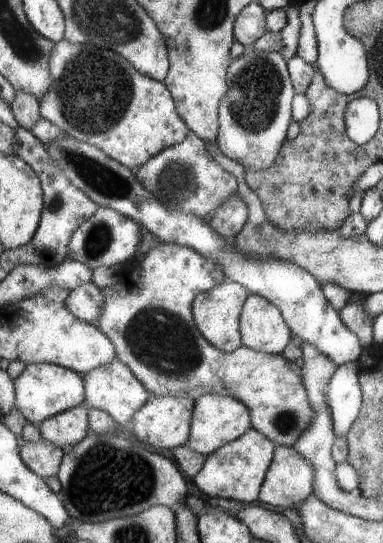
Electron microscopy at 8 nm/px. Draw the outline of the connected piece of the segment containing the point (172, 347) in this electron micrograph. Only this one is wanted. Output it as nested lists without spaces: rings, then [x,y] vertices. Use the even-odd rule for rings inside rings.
[[[160,242],[160,244],[157,244],[145,255],[124,264],[119,272],[119,281],[113,287],[101,289],[103,295],[106,297],[106,303],[104,303],[103,311],[97,321],[97,327],[112,340],[115,344],[117,358],[123,361],[124,364],[129,365],[132,372],[135,373],[135,375],[145,384],[146,388],[148,388],[150,394],[156,396],[172,395],[173,397],[180,397],[182,393],[185,393],[186,395],[197,397],[205,395],[206,393],[216,393],[225,397],[234,397],[236,400],[242,401],[250,409],[252,426],[261,433],[264,433],[264,436],[267,436],[271,441],[274,441],[277,445],[286,445],[289,447],[292,447],[298,442],[303,432],[311,426],[312,422],[314,422],[315,416],[315,410],[311,406],[311,402],[307,396],[306,386],[304,386],[302,360],[300,360],[300,362],[290,361],[281,354],[271,355],[244,346],[240,346],[232,352],[222,352],[219,348],[216,348],[215,345],[210,344],[204,336],[198,332],[198,325],[195,323],[194,319],[194,302],[200,293],[208,292],[210,289],[213,289],[215,286],[218,286],[227,280],[227,275],[220,264],[214,259],[205,257],[196,249],[174,243]]]

